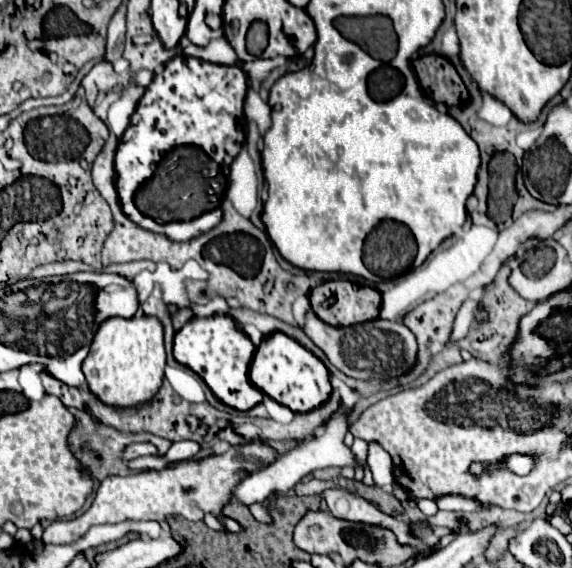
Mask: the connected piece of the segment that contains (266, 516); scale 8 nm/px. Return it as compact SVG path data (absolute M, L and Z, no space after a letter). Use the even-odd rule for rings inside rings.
M256 504L256 506L250 506L250 512L252 516L262 522L262 524L272 524L272 514L268 512L268 506L262 506L262 504Z

